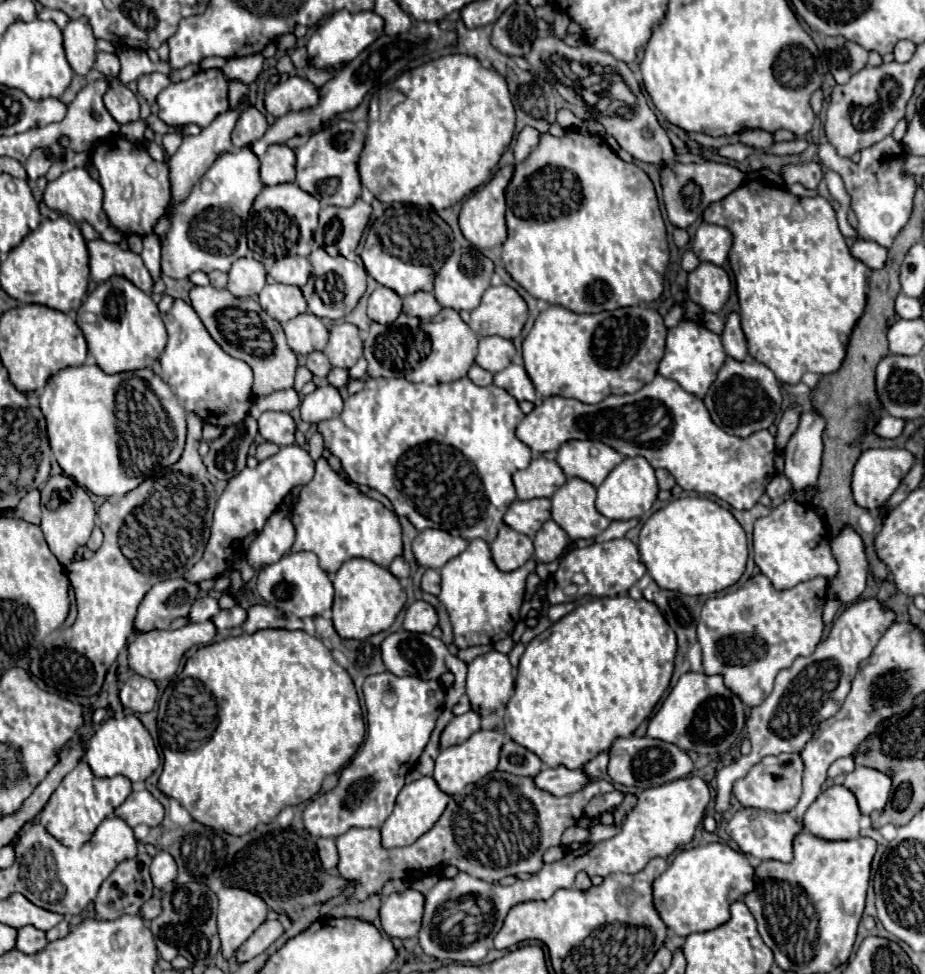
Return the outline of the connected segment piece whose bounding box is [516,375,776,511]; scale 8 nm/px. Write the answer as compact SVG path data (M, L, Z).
M656 375L652 383L644 385L640 391L630 395L610 395L602 403L586 405L576 399L564 397L548 397L542 405L534 407L518 425L516 437L526 443L534 455L542 455L548 451L556 451L562 443L570 439L592 439L602 441L624 457L644 457L654 469L666 469L674 475L676 483L684 491L696 491L702 495L716 495L718 499L726 501L734 509L746 511L752 509L760 497L766 493L766 485L770 483L770 473L774 473L774 437L770 431L758 431L756 435L748 435L748 439L736 439L736 435L728 435L716 423L712 423L704 401L688 391L684 391L676 381L664 379Z

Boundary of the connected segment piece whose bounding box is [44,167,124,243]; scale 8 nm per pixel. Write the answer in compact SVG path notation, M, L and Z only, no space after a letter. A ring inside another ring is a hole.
M82 167L82 169L70 169L70 171L62 173L58 179L50 181L48 187L46 187L46 191L44 191L44 203L46 203L48 209L72 217L74 223L88 221L88 223L92 223L92 227L100 233L100 237L102 237L104 241L108 241L108 243L120 243L120 241L124 239L124 235L120 235L120 231L116 231L116 229L108 223L108 217L104 215L102 202L103 189L100 187L100 183L94 181L84 167Z

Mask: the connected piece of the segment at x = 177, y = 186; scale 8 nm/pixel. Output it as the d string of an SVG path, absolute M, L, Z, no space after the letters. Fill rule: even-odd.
M240 105L240 107L234 109L234 111L226 111L226 113L218 115L208 127L204 127L200 135L196 135L196 137L186 135L186 137L182 139L180 149L168 159L170 183L172 183L172 199L174 199L176 203L180 203L182 199L186 199L186 195L188 195L190 189L192 189L192 185L206 173L206 169L216 161L218 155L222 155L222 153L234 149L232 143L230 143L230 133L232 133L234 123L236 123L236 119L240 117L242 109L244 109L244 105Z

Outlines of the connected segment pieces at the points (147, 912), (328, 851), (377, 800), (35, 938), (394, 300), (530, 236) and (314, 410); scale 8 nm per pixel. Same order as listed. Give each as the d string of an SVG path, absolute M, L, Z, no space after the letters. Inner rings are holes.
M152 897L150 901L144 903L144 907L142 907L142 917L148 919L148 921L152 921L152 919L156 919L156 915L160 915L160 911L162 911L162 907L160 907L160 897Z
M318 839L316 845L318 845L318 855L320 855L320 861L322 861L324 869L336 867L336 863L338 863L338 853L336 853L336 843L334 843L334 839Z
M390 671L370 675L362 691L368 711L368 737L342 769L338 785L328 793L316 795L302 813L306 829L318 837L338 837L354 827L382 827L394 809L396 795L404 787L408 771L416 767L428 745L434 723L444 709L446 695L438 681L396 677Z
M28 925L28 927L22 927L18 929L18 943L16 947L22 951L22 953L36 953L36 951L42 951L44 947L48 945L48 939L46 939L46 933Z
M376 287L376 291L368 297L368 317L376 323L388 325L394 323L402 311L402 299L388 287Z
M566 129L564 137L554 137L550 133L542 133L540 141L532 149L532 153L524 161L512 163L512 167L514 167L514 175L512 175L506 191L504 191L508 239L502 245L502 261L504 261L504 267L510 273L510 277L518 285L522 285L532 297L542 299L550 305L562 305L574 313L600 313L600 311L612 311L616 307L638 305L642 301L648 303L648 301L654 301L662 295L664 273L666 273L666 265L668 265L666 227L664 227L664 219L660 215L654 185L642 169L622 161L600 135L590 135L590 133L586 135L580 129Z
M322 385L302 399L300 411L302 421L306 423L320 423L324 419L334 419L342 411L342 397L336 387Z

